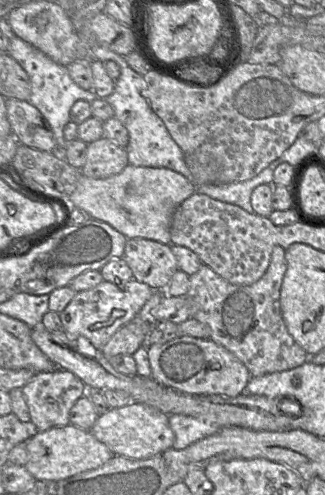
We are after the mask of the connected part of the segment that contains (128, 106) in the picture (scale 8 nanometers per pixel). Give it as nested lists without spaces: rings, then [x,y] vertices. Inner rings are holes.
[[[100,44],[91,46],[91,57],[100,61],[114,61],[120,67],[120,76],[115,80],[115,88],[105,100],[113,107],[114,117],[127,129],[129,142],[126,146],[128,163],[143,167],[164,167],[178,172],[193,182],[192,174],[185,163],[184,152],[169,134],[164,122],[153,112],[146,99],[146,83],[143,75],[135,72],[119,55]]]

